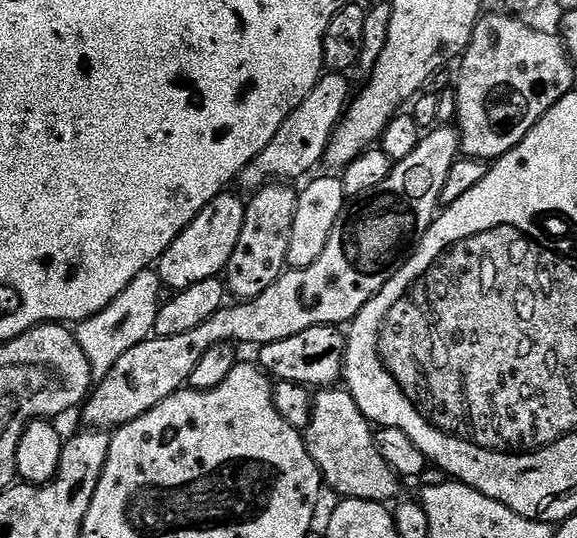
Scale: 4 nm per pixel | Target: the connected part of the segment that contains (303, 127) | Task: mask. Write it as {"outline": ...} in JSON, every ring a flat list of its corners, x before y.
{"outline":[[341,73,322,74,315,89,311,89,311,93,303,97,300,105,287,117,287,121,279,125,279,133,271,137,271,145,267,145,267,149,255,156,241,172,239,183,246,187,247,192,254,193,260,190,267,181,293,181,289,179,301,178,304,180,310,174,308,171,317,162,320,164,324,160,333,131,351,102,349,83,345,79,348,78]]}

